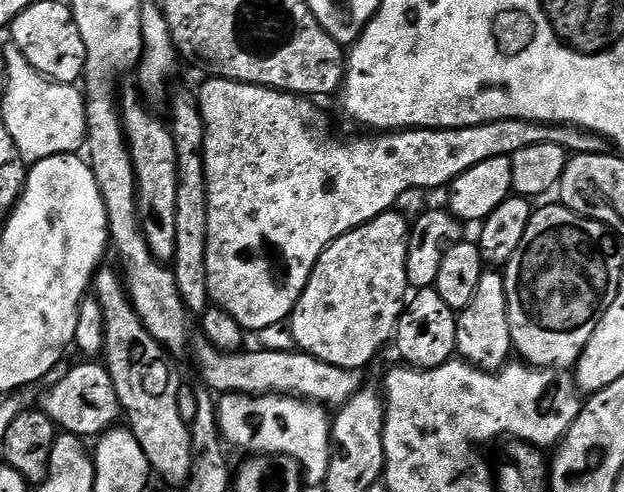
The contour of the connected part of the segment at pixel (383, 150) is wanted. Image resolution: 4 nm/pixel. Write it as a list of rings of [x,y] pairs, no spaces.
[[[210,76],[209,81],[205,81],[201,85],[201,93],[196,94],[197,103],[201,107],[201,114],[203,115],[203,127],[205,128],[205,186],[207,187],[207,287],[209,288],[209,296],[212,304],[216,308],[227,311],[227,315],[231,315],[231,319],[239,322],[242,329],[246,331],[256,331],[263,327],[271,327],[272,325],[280,325],[288,322],[293,316],[293,309],[299,303],[299,299],[303,295],[303,291],[307,287],[307,283],[311,279],[311,271],[315,267],[315,263],[323,255],[323,251],[327,251],[327,247],[331,247],[331,243],[335,243],[335,239],[339,239],[343,235],[347,235],[347,231],[351,231],[355,227],[359,227],[363,223],[367,223],[371,219],[375,219],[379,215],[390,212],[396,206],[399,195],[403,195],[403,191],[408,189],[424,189],[432,191],[432,189],[444,190],[446,187],[452,185],[453,180],[459,175],[463,175],[463,171],[471,171],[471,167],[476,167],[478,163],[483,163],[486,159],[499,159],[500,157],[512,157],[515,151],[523,151],[526,147],[535,147],[535,143],[555,143],[555,147],[563,147],[566,153],[572,155],[575,153],[582,153],[583,155],[591,155],[592,153],[606,152],[607,142],[604,137],[600,137],[597,133],[592,133],[586,129],[580,129],[574,125],[544,125],[538,121],[524,121],[523,119],[503,119],[502,121],[492,121],[491,123],[483,123],[475,127],[463,127],[462,129],[402,129],[400,131],[381,131],[376,135],[365,135],[369,137],[353,137],[350,141],[340,141],[337,137],[332,137],[329,134],[329,121],[325,118],[325,113],[320,109],[320,104],[314,103],[310,98],[299,97],[295,93],[284,93],[278,89],[268,89],[262,85],[252,85],[251,83],[239,83],[232,81],[226,77]]]

